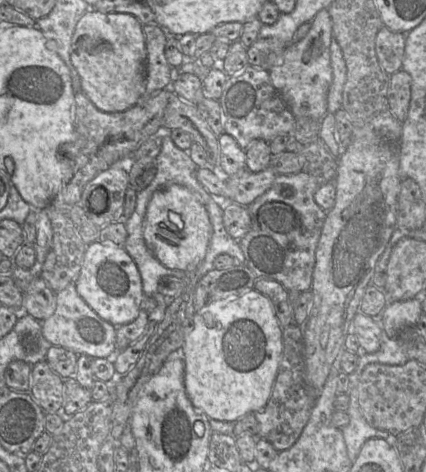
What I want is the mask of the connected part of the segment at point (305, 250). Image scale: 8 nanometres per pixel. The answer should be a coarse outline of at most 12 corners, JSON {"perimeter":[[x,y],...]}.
{"perimeter":[[305,171],[248,205],[258,278],[311,290],[327,213]]}

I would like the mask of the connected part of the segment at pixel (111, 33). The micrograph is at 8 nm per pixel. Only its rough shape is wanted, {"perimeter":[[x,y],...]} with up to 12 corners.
{"perimeter":[[86,11],[70,59],[82,92],[122,112],[145,92],[143,24]]}

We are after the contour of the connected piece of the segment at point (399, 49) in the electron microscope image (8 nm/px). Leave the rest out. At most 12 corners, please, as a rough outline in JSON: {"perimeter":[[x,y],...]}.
{"perimeter":[[382,26],[375,50],[382,69],[402,69],[406,33]]}

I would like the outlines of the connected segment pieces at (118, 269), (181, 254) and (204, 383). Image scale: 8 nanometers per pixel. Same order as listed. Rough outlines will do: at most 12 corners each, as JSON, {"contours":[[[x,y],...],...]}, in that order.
{"contours":[[[86,247],[75,288],[116,328],[145,297],[125,249]],[[189,189],[152,195],[143,238],[163,266],[194,272],[211,235]],[[255,289],[195,312],[184,387],[209,419],[265,408],[283,328]]]}

